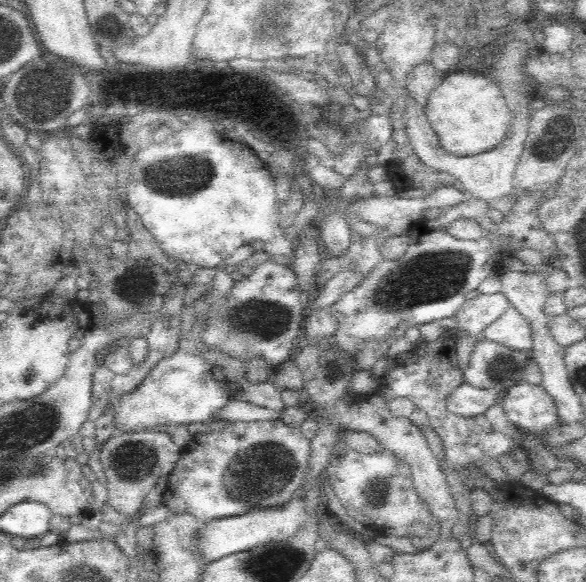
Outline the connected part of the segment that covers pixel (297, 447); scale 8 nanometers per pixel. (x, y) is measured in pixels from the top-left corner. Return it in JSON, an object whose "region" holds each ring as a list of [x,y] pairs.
{"region":[[[280,419],[267,421],[235,421],[213,431],[201,431],[176,461],[173,471],[167,476],[162,503],[173,513],[191,513],[200,524],[213,519],[231,517],[233,513],[247,513],[263,507],[283,507],[301,488],[307,477],[311,440],[305,438],[301,428],[290,427]]]}

